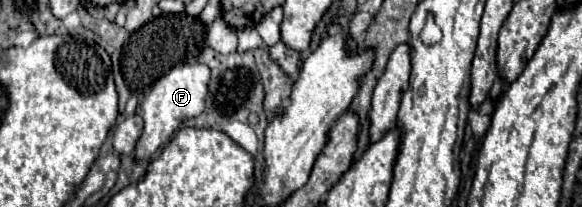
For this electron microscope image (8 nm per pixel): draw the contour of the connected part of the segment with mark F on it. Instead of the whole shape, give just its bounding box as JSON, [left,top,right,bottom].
[135,62,211,160]

